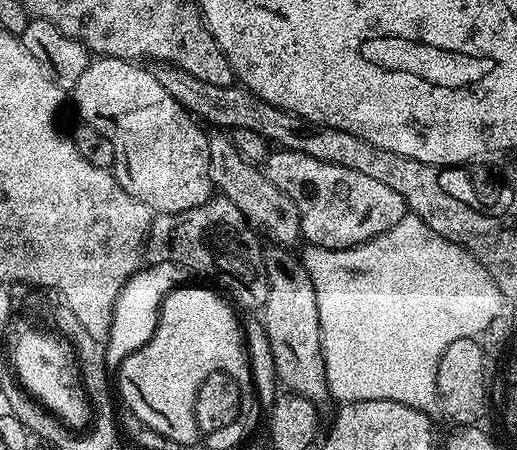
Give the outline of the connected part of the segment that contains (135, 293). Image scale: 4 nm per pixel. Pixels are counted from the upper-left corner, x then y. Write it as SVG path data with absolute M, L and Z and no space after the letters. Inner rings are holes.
M163 262L143 267L127 281L122 292L119 293L118 300L115 301L110 332L104 341L104 364L109 371L117 371L122 361L149 342L154 328L157 327L160 306L164 297L172 289L187 283L189 278L190 272L184 266L176 265L173 262Z

